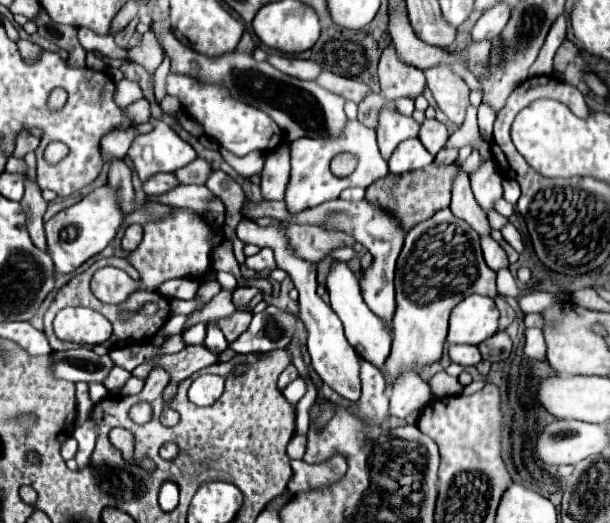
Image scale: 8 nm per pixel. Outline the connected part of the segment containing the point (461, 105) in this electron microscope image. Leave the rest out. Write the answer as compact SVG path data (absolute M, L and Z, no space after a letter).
M438 65L424 71L428 87L438 103L438 107L448 115L450 121L462 125L466 107L470 105L470 89L462 77L458 77L450 65Z

